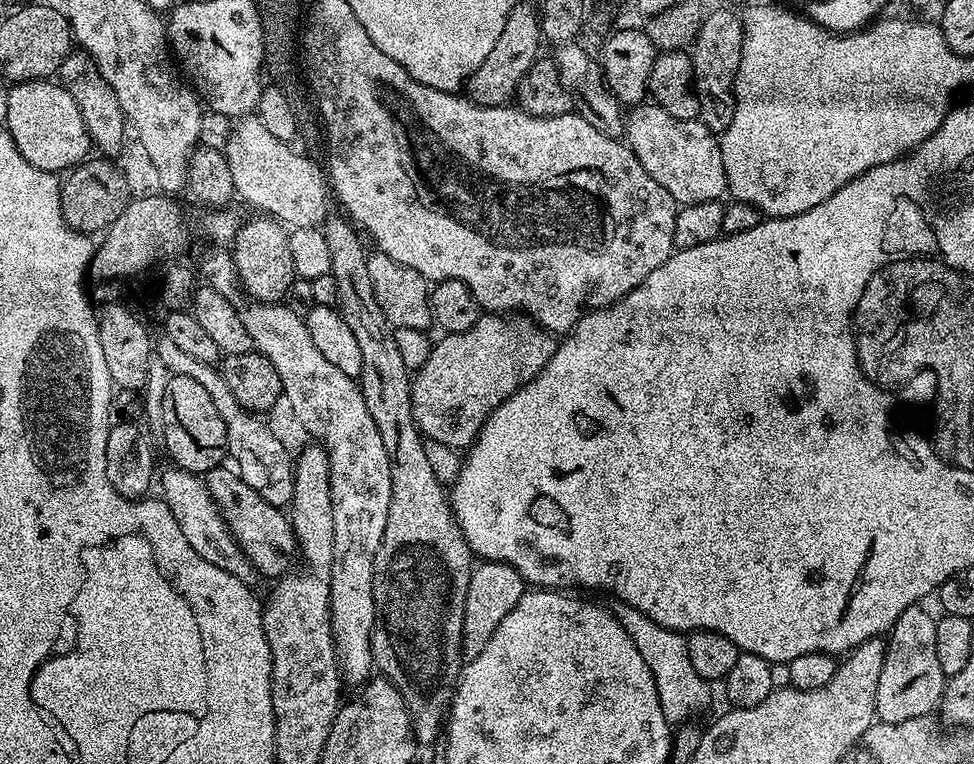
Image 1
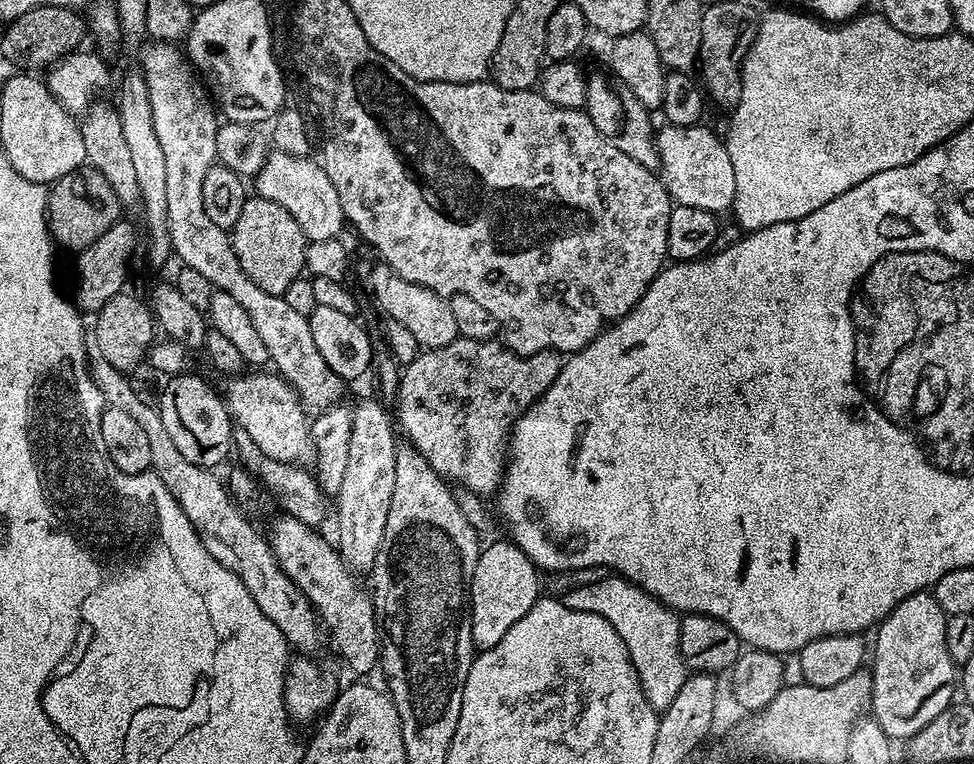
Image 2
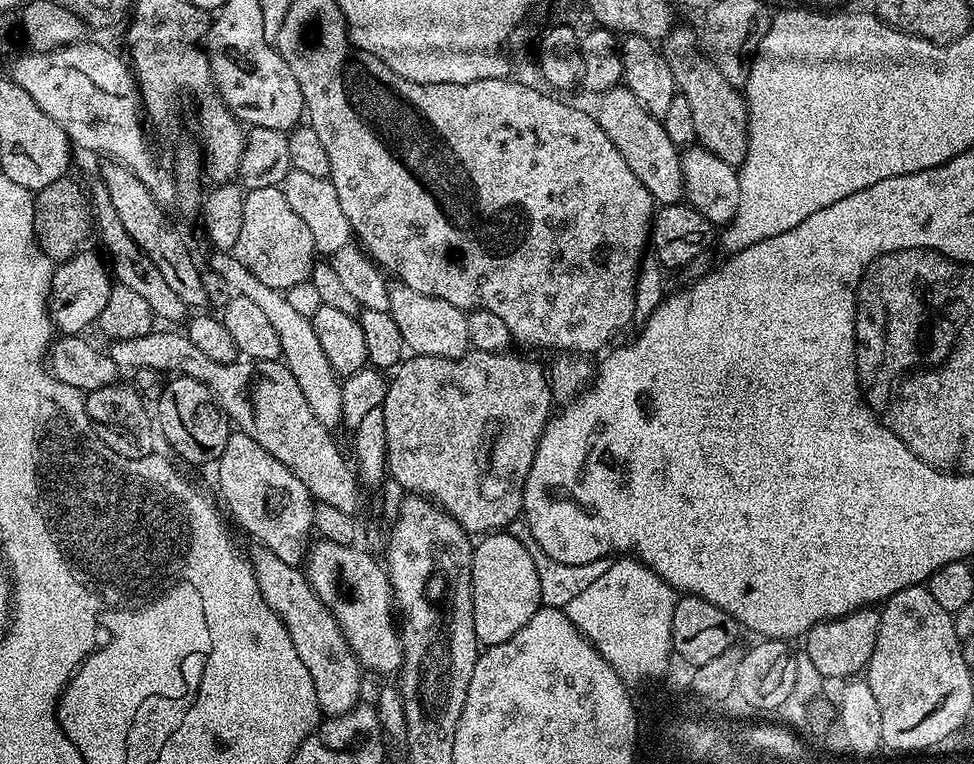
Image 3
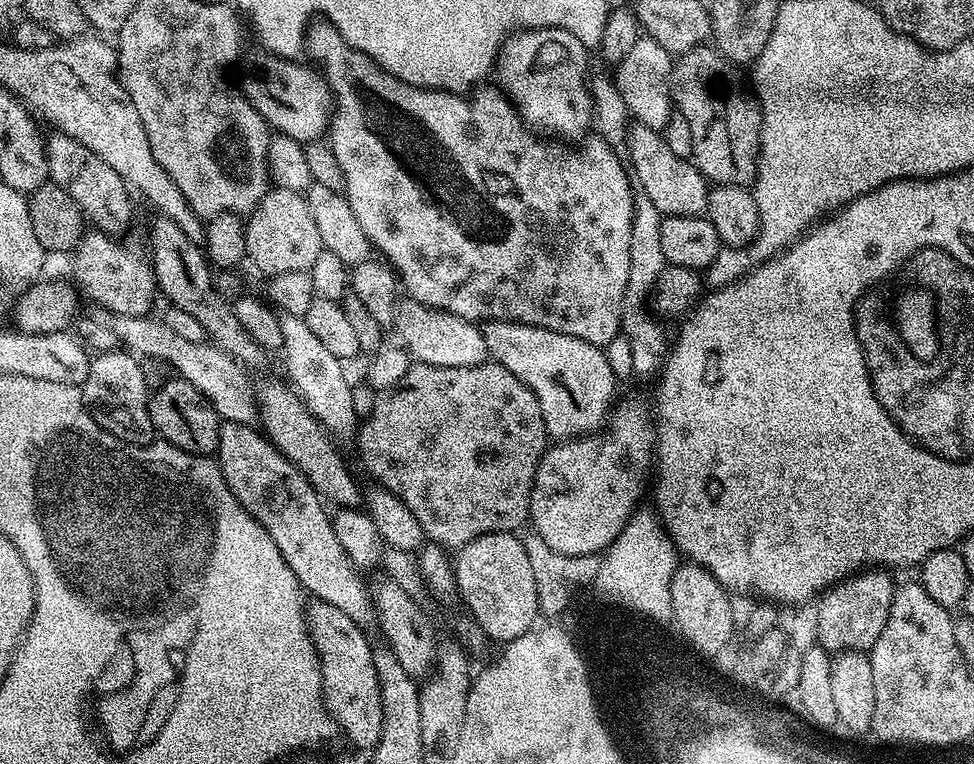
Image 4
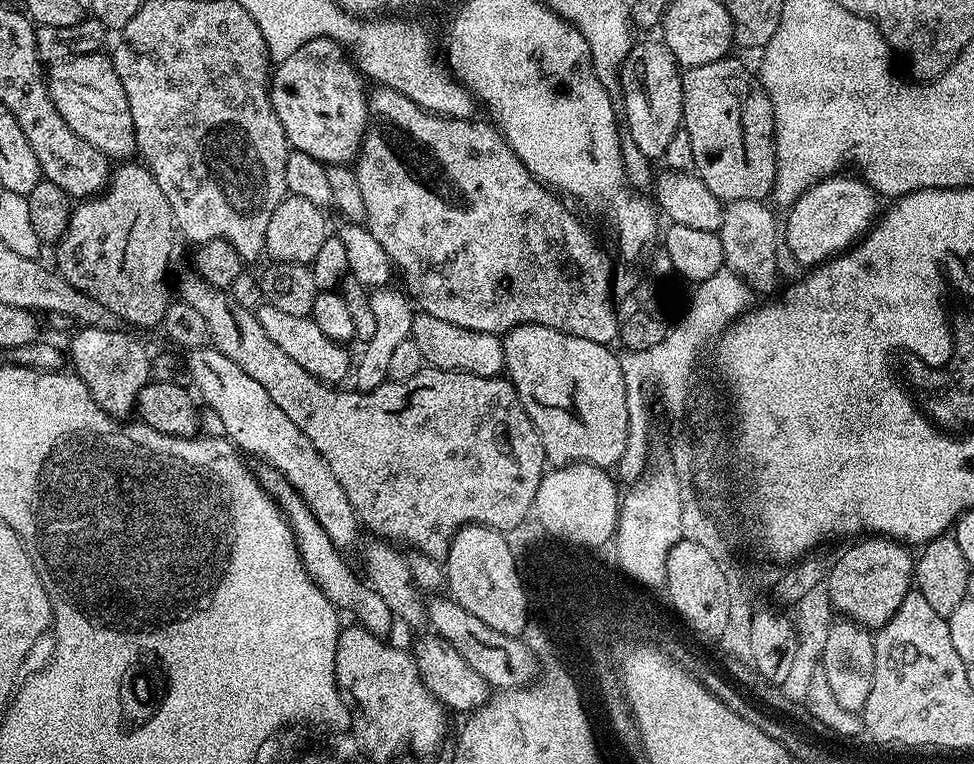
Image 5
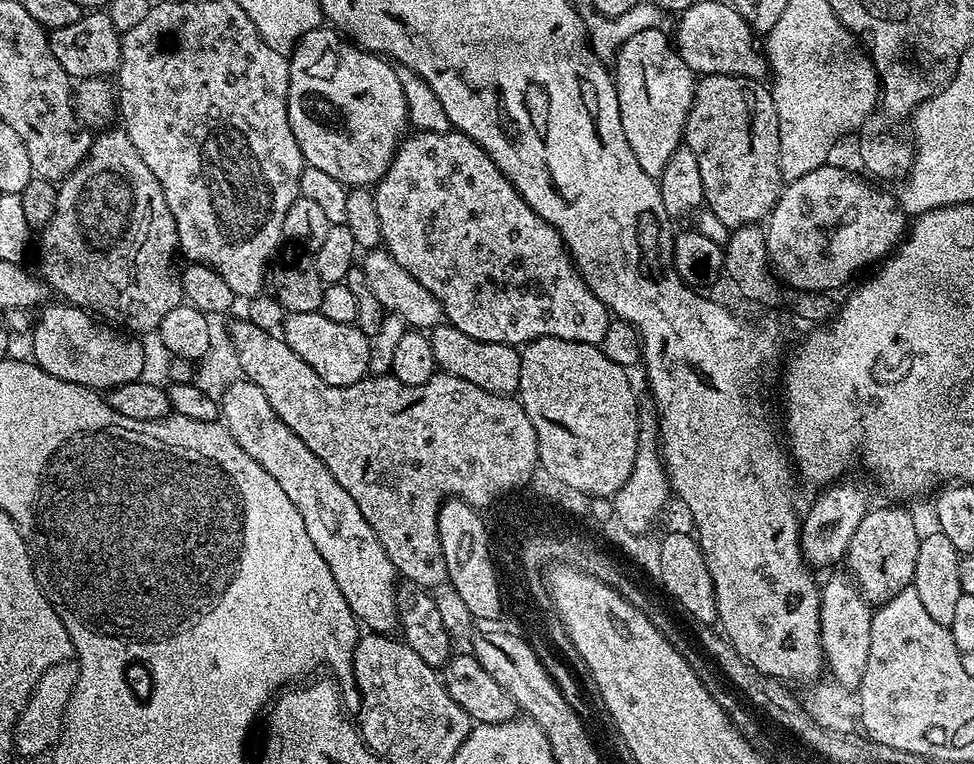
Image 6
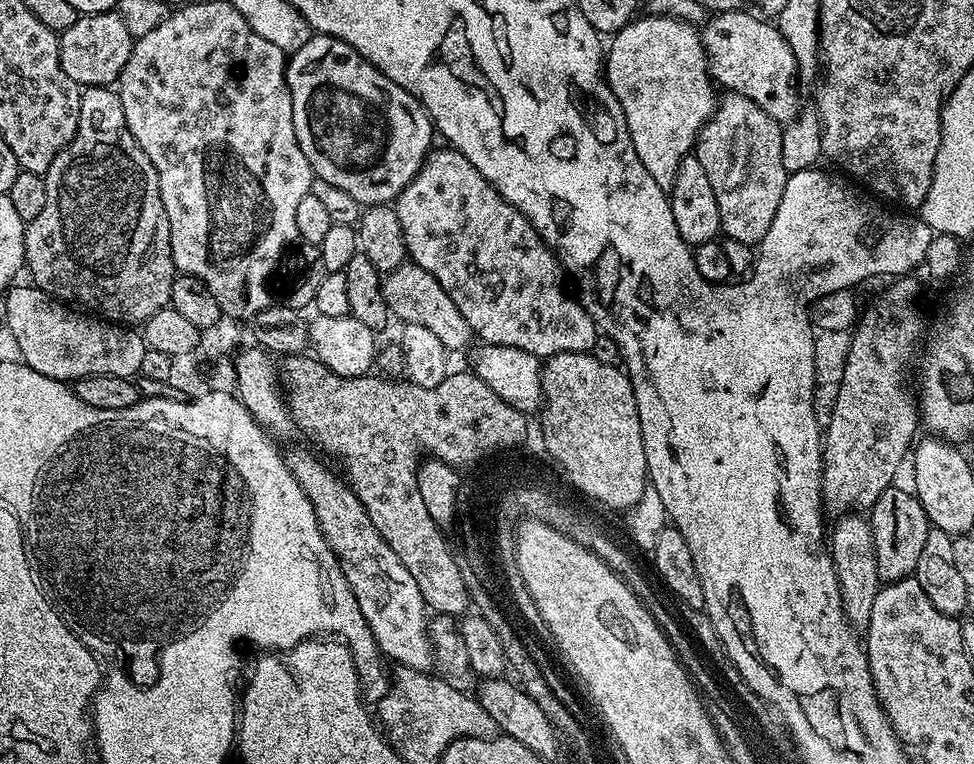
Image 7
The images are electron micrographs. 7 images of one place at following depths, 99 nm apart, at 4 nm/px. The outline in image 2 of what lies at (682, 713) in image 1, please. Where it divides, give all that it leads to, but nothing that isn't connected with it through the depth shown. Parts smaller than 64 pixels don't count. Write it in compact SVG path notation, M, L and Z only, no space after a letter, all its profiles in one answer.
M615 574L605 575L604 579L593 584L570 588L563 593L562 599L566 606L570 606L570 610L598 614L598 618L606 618L606 622L618 630L618 638L626 642L626 650L652 708L663 710L670 706L670 702L674 702L688 681L690 669L680 649L681 617L673 609L667 608L657 596Z

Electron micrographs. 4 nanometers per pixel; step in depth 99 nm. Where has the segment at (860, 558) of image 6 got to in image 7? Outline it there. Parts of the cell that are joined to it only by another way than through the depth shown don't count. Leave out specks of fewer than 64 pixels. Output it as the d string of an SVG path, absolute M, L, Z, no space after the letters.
M899 486L888 488L870 509L870 523L874 534L874 552L878 558L881 581L891 582L911 577L918 566L922 545L930 527L928 515L915 491Z

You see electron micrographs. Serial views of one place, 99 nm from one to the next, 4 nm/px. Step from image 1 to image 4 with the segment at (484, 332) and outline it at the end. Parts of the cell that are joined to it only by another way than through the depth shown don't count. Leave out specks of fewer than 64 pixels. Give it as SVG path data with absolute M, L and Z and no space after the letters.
M485 362L478 366L430 366L429 364L413 363L412 369L392 388L377 395L374 406L363 417L354 437L354 445L360 451L360 464L373 476L375 483L393 492L409 507L410 513L421 524L425 537L433 544L439 544L445 550L458 550L463 544L470 543L474 538L494 534L495 532L511 532L523 529L530 520L532 506L532 483L546 449L550 437L542 422L542 410L538 410L538 398L506 366L495 362Z

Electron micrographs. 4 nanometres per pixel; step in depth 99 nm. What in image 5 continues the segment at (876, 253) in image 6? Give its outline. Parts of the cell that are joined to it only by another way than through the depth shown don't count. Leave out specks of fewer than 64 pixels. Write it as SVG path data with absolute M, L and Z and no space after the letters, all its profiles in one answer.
M833 174L816 184L810 185L799 198L787 209L788 217L782 220L782 244L792 251L792 256L800 264L815 266L823 264L825 260L832 259L833 256L839 256L841 252L847 252L849 248L855 245L856 241L872 227L877 219L876 200L877 193L872 191L863 179L855 180L852 176L840 176Z

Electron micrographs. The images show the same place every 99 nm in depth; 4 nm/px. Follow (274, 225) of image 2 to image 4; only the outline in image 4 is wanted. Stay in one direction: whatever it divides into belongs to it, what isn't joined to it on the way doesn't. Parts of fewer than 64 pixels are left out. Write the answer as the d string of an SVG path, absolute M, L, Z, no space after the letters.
M273 187L258 202L258 206L247 217L244 233L246 234L247 259L260 272L265 272L265 277L271 278L278 274L287 274L293 270L307 272L310 266L314 266L314 258L322 251L324 243L318 234L318 226L314 226L314 218L310 215L308 198L304 192L295 192L285 188Z

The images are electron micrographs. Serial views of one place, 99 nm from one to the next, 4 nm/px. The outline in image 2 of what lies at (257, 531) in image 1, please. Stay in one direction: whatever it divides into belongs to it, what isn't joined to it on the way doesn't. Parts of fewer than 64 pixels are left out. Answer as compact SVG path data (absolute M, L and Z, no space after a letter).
M280 514L280 517L272 524L272 536L270 532L270 545L274 558L282 570L286 570L286 576L302 594L311 602L316 610L317 617L322 618L323 627L332 635L332 644L336 647L338 655L344 659L344 664L352 672L368 672L378 664L380 655L380 638L376 627L376 611L372 605L372 594L367 587L360 585L361 577L353 569L345 564L337 545L332 544L317 529L312 528L306 522L298 522L298 518L287 514Z

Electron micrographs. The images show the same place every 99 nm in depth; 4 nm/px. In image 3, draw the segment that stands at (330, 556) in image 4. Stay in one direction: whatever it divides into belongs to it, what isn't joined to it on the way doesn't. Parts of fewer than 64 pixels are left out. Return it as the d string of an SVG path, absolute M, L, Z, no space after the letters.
M236 430L229 435L226 450L222 450L214 471L216 484L220 487L219 499L222 504L224 499L226 512L228 507L227 515L232 515L256 539L259 547L278 554L282 562L303 565L314 536L316 504L306 486L290 469L253 438Z

